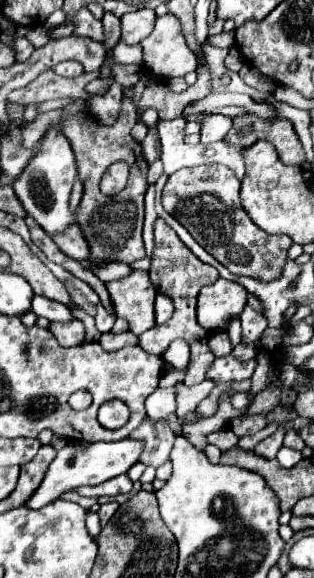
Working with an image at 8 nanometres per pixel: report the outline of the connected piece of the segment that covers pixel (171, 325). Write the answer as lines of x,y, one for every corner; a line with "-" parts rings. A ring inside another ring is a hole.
157,219
155,221
155,249
153,249
153,257
151,257
151,269
149,269
149,275
151,275
151,283
157,287
159,293
167,295
173,299
175,303
175,313
173,317
163,323
163,325
155,325
153,329
145,331
145,335
141,335
139,339
139,345
153,353
153,355
163,355
171,341
175,339
185,339
189,343
190,347
190,363
187,369
187,375
185,375
185,385
197,385
201,381
205,380
205,373
207,373
210,365
213,363
215,356
211,352
208,346
207,331
199,325
197,322
197,297
201,288
205,285
211,285
217,281
219,273
215,267
211,265
205,265
201,263
183,243
181,239
175,235
175,231
163,221
163,219

